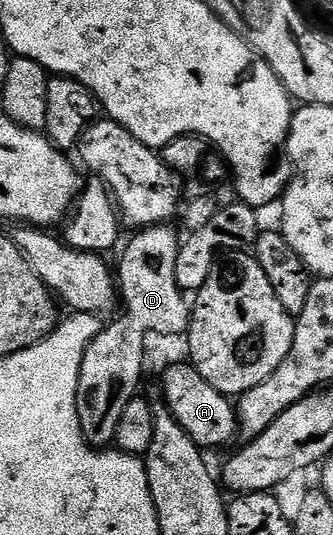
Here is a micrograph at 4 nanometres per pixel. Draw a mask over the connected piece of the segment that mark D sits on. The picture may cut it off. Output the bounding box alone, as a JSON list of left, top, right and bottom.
[77,224,192,450]

